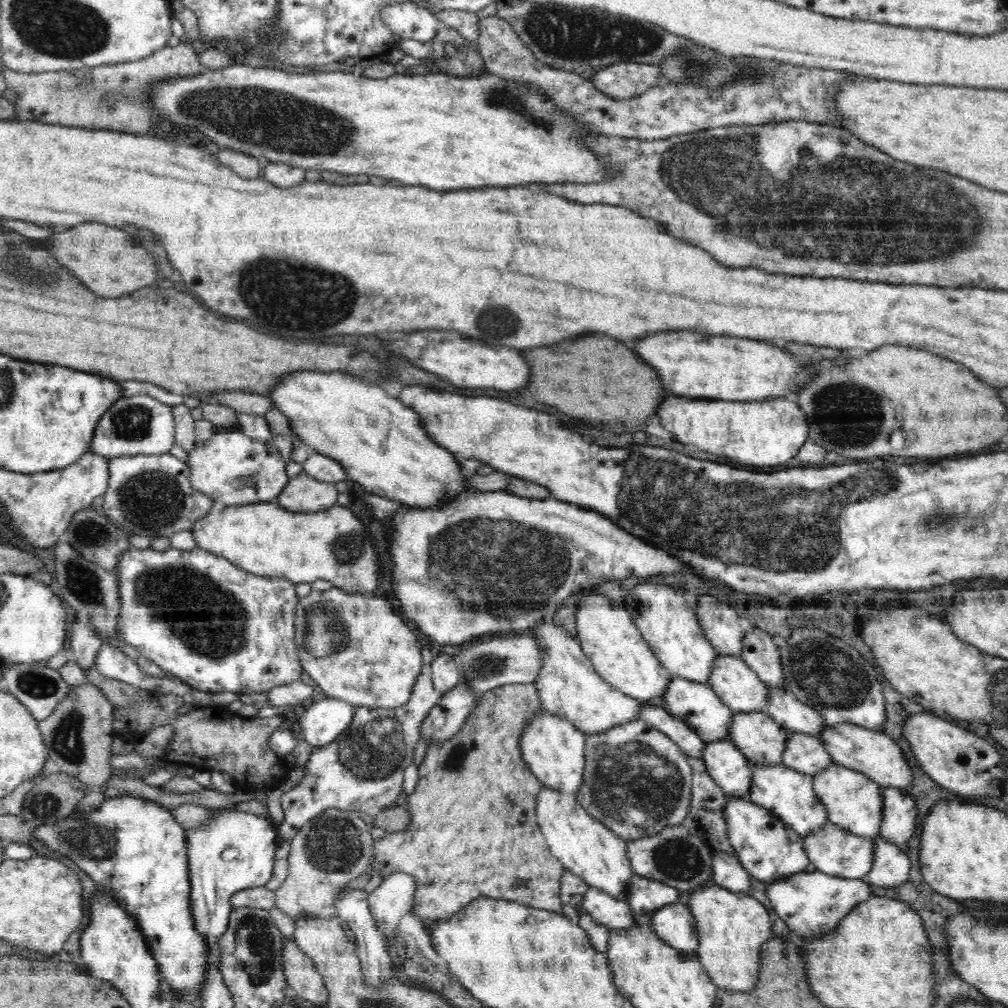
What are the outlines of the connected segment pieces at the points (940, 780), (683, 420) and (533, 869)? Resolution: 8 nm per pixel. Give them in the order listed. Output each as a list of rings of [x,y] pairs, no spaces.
[[[926,711],[911,714],[904,721],[903,735],[919,768],[954,796],[974,801],[982,801],[990,796],[1001,798],[1006,764],[991,740],[983,740],[968,729]]]
[[[668,396],[658,408],[660,424],[682,444],[696,444],[712,454],[730,454],[730,460],[752,466],[774,466],[794,462],[800,447],[808,440],[804,412],[795,399],[772,398],[763,401],[734,402],[690,400]]]
[[[530,682],[530,684],[506,684],[504,686],[493,688],[488,692],[485,692],[478,700],[477,705],[473,708],[471,715],[466,719],[466,722],[460,727],[460,730],[452,737],[452,740],[448,740],[446,744],[428,744],[426,757],[422,762],[421,766],[419,767],[419,780],[416,786],[416,790],[414,790],[410,795],[403,796],[402,801],[400,802],[401,805],[404,806],[405,810],[410,813],[410,824],[407,826],[405,831],[389,833],[388,831],[385,832],[385,835],[375,841],[373,844],[373,860],[371,862],[371,866],[369,867],[368,871],[373,872],[382,872],[382,878],[386,879],[389,875],[394,875],[395,872],[404,872],[406,875],[410,875],[414,881],[416,881],[416,893],[414,893],[414,902],[413,902],[413,911],[415,915],[422,921],[423,927],[426,929],[428,928],[428,933],[430,926],[432,924],[436,924],[436,922],[442,922],[442,920],[448,920],[448,918],[452,918],[452,916],[456,915],[457,912],[460,912],[462,908],[466,907],[467,904],[470,904],[472,900],[476,900],[477,898],[487,898],[487,899],[496,899],[496,900],[504,900],[508,902],[516,902],[523,904],[524,906],[528,906],[530,908],[537,908],[542,909],[544,911],[552,911],[558,914],[562,914],[562,907],[563,902],[560,898],[561,887],[560,882],[562,880],[562,876],[564,874],[565,868],[563,864],[555,857],[549,846],[547,845],[546,839],[544,835],[541,833],[537,823],[537,811],[536,806],[538,806],[537,801],[537,794],[540,792],[540,789],[543,785],[534,777],[534,774],[528,769],[526,763],[524,763],[524,759],[522,759],[522,751],[520,751],[520,737],[522,729],[524,725],[536,714],[540,711],[544,711],[543,707],[541,706],[541,702],[538,696],[538,691],[536,690],[535,684]]]

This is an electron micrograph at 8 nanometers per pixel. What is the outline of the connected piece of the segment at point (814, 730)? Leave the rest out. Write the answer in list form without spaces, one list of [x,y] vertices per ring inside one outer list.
[[[769,686],[767,712],[788,732],[818,736],[825,728],[822,715],[798,700],[791,691]]]

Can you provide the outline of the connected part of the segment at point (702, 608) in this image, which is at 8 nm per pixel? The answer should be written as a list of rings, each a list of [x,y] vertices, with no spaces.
[[[708,594],[698,595],[695,597],[695,613],[703,633],[712,643],[718,655],[741,656],[746,632],[738,621],[738,613],[733,607],[730,607],[726,598],[717,598]]]

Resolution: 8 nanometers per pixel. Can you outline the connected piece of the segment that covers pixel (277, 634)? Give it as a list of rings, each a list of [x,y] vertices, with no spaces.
[[[174,548],[166,551],[130,549],[119,557],[116,575],[119,582],[119,603],[121,607],[119,608],[117,633],[120,639],[136,647],[142,656],[155,662],[166,672],[182,679],[193,689],[212,694],[222,691],[234,692],[238,695],[254,692],[270,694],[270,690],[274,687],[301,680],[300,675],[303,673],[303,668],[297,655],[297,646],[295,646],[295,610],[299,598],[296,595],[296,585],[293,582],[284,578],[250,574],[250,572],[234,566],[222,556],[198,548],[190,551]]]

